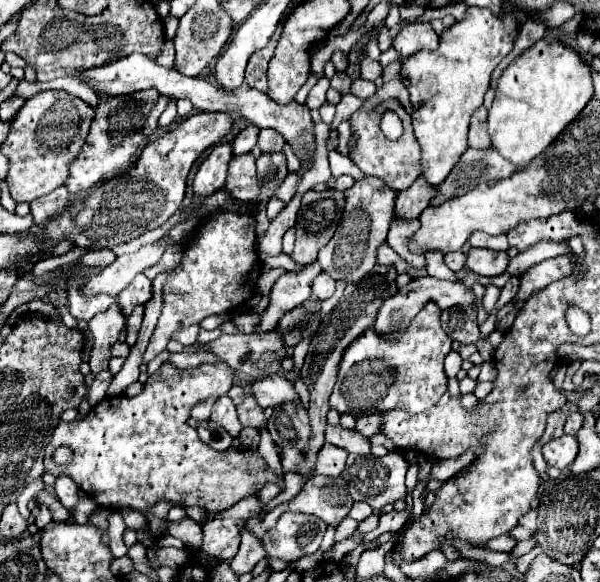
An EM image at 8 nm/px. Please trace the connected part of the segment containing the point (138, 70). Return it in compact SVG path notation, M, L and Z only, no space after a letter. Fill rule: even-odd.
M132 53L124 59L110 63L110 65L104 65L100 69L90 69L84 73L84 77L88 77L88 85L94 87L96 91L106 91L112 95L130 95L134 91L156 87L160 95L168 95L168 97L176 97L176 99L190 99L194 103L194 107L200 111L236 111L260 129L264 129L264 127L276 129L278 133L284 135L284 139L292 147L310 145L314 149L314 123L310 119L310 109L306 105L298 105L296 101L292 101L288 105L278 105L266 93L262 93L258 89L242 87L238 91L224 91L222 87L214 87L204 79L184 77L182 73L178 73L174 69L160 67L160 65L156 65L154 59L148 59L142 53Z

